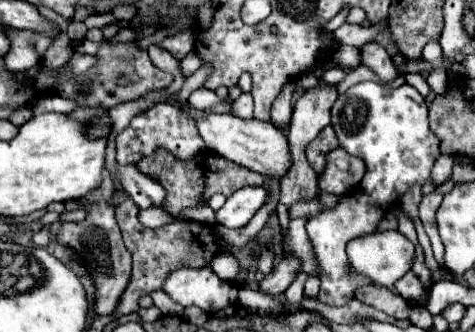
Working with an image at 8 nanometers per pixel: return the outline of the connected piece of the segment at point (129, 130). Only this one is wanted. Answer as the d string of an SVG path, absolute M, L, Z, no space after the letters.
M158 103L152 109L136 115L130 125L116 135L116 161L120 165L134 165L158 147L166 147L178 159L190 159L198 155L198 151L202 151L206 145L198 135L192 115L188 115L186 111L178 111L178 107L172 107L168 103Z

